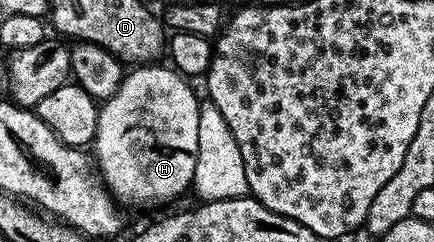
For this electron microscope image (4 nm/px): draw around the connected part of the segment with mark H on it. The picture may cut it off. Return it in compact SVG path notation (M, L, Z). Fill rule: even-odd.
M139 65L134 69L128 70L124 74L121 85L117 89L117 93L109 100L106 100L99 107L99 120L97 121L97 133L93 140L93 148L95 147L95 159L97 169L103 176L108 190L115 196L120 204L137 207L145 207L149 203L165 203L169 199L175 199L183 190L190 188L195 181L195 170L197 169L197 149L199 142L197 141L197 129L199 128L199 105L201 102L200 96L195 96L195 91L190 87L188 80L180 75L178 71L172 69L170 66L164 65Z

